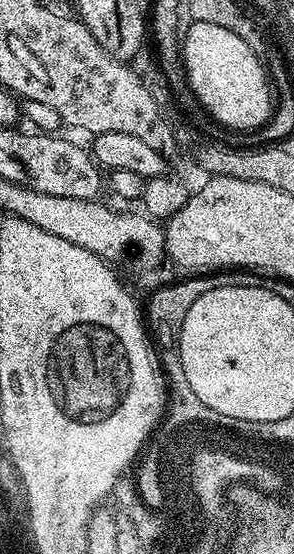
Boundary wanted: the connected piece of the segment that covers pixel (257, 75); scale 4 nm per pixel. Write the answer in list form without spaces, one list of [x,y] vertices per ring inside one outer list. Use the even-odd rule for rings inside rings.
[[[196,21],[190,25],[181,38],[183,64],[187,71],[187,84],[196,94],[199,104],[228,131],[258,131],[273,113],[271,86],[259,63],[260,55],[249,48],[249,44],[245,44],[237,32],[229,32],[229,28]]]

